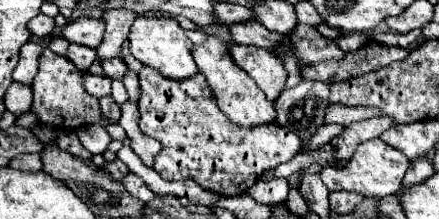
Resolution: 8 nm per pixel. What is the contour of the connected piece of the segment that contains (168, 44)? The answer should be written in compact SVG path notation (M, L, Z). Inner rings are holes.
M138 16L130 28L130 34L128 34L128 48L136 60L160 70L168 78L176 78L176 80L190 78L198 70L194 64L194 58L190 54L192 42L186 38L180 24L172 18L162 20L162 18Z

